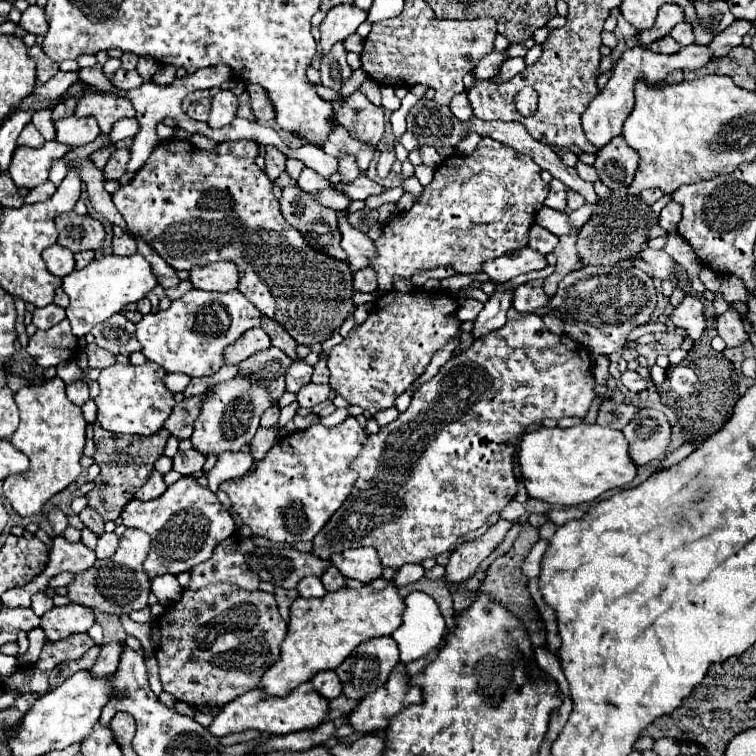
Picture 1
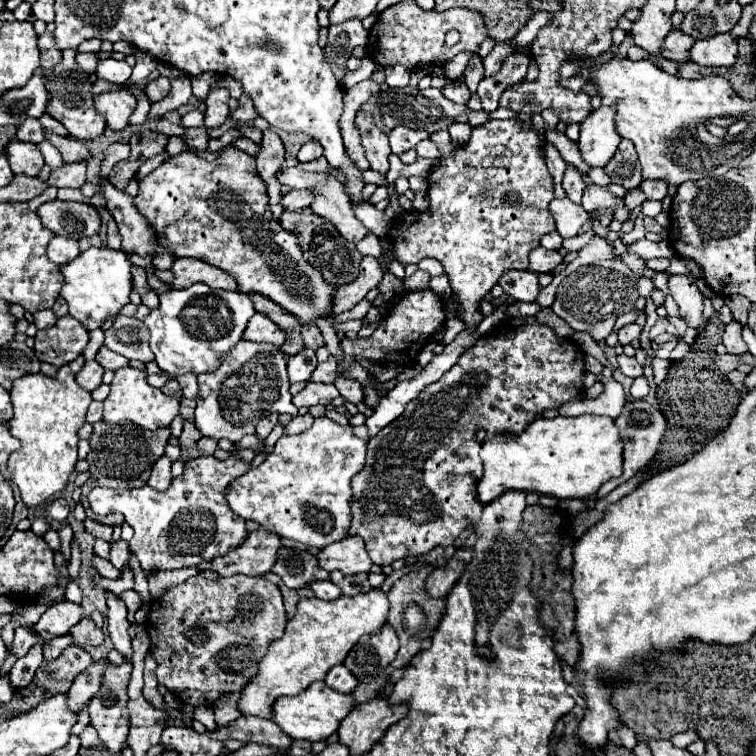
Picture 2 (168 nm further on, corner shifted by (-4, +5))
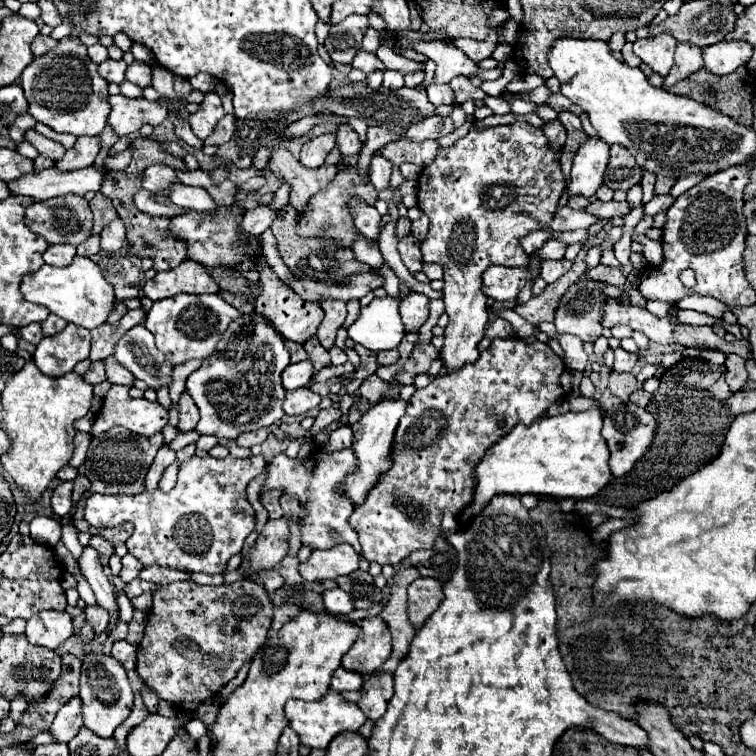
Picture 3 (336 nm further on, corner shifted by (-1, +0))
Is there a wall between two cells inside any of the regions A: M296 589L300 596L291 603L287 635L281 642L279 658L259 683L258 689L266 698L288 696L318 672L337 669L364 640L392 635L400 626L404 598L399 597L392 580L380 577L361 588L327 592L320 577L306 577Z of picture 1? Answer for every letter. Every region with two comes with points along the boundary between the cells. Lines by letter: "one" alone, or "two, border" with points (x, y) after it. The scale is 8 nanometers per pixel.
A: two, border (328, 592), (318, 598), (302, 597), (300, 594)

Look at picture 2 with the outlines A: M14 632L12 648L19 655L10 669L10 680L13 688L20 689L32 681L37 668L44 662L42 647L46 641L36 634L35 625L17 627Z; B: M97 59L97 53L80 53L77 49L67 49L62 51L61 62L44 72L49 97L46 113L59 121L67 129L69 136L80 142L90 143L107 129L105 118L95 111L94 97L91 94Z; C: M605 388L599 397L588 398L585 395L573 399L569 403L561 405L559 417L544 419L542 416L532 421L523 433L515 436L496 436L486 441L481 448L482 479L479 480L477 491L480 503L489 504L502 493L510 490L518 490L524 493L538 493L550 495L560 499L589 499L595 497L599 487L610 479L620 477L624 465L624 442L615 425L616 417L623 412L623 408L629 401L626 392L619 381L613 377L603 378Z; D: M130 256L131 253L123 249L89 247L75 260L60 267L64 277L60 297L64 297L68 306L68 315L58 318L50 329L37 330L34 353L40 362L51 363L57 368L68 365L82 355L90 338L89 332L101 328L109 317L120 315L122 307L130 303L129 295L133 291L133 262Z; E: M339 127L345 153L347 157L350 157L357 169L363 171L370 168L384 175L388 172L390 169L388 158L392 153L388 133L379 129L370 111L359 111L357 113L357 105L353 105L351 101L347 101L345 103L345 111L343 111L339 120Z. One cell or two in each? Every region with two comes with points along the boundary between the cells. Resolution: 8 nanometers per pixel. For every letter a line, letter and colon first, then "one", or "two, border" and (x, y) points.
A: two, border (27, 625), (27, 628), (37, 642), (28, 651), (19, 654)
B: two, border (77, 51), (74, 59), (76, 65), (81, 70), (92, 75)
C: two, border (559, 416), (593, 413), (609, 416), (613, 419)
D: two, border (68, 314), (78, 320), (88, 332)
E: two, border (356, 112), (353, 121), (359, 131), (361, 146), (370, 167)

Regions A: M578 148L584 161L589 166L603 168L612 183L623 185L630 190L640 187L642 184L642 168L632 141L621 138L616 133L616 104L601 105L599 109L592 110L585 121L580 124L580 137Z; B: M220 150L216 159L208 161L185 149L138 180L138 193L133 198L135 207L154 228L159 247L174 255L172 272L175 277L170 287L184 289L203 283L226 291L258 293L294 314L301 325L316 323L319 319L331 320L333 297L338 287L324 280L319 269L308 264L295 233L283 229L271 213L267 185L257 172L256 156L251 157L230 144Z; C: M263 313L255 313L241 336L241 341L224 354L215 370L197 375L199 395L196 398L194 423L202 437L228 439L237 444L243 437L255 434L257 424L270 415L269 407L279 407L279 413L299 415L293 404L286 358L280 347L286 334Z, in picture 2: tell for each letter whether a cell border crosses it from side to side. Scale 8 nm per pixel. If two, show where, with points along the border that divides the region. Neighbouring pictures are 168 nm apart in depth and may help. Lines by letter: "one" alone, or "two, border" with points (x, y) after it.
A: two, border (622, 138), (607, 163), (601, 167)
B: two, border (174, 258), (193, 257), (205, 260), (227, 272), (234, 279), (238, 289)
C: two, border (242, 340), (268, 342), (279, 348)

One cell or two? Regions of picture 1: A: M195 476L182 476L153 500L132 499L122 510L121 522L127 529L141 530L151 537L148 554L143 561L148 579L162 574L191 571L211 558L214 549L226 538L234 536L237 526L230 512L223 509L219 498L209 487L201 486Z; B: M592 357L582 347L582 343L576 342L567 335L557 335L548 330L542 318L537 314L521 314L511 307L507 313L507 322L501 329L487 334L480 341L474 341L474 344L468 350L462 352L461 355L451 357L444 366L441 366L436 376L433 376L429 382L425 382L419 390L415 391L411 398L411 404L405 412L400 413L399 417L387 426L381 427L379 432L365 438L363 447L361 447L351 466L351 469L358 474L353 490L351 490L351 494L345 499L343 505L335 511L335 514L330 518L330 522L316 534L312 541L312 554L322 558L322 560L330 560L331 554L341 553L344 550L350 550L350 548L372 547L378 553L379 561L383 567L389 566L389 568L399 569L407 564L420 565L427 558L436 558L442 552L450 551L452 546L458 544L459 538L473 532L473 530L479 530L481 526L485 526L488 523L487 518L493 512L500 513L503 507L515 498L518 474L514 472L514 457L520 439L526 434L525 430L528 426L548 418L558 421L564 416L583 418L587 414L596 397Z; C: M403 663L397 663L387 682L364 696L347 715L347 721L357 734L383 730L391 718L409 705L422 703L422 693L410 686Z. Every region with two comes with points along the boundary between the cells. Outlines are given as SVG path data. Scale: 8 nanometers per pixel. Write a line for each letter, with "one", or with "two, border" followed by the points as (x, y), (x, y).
A: one
B: one
C: one

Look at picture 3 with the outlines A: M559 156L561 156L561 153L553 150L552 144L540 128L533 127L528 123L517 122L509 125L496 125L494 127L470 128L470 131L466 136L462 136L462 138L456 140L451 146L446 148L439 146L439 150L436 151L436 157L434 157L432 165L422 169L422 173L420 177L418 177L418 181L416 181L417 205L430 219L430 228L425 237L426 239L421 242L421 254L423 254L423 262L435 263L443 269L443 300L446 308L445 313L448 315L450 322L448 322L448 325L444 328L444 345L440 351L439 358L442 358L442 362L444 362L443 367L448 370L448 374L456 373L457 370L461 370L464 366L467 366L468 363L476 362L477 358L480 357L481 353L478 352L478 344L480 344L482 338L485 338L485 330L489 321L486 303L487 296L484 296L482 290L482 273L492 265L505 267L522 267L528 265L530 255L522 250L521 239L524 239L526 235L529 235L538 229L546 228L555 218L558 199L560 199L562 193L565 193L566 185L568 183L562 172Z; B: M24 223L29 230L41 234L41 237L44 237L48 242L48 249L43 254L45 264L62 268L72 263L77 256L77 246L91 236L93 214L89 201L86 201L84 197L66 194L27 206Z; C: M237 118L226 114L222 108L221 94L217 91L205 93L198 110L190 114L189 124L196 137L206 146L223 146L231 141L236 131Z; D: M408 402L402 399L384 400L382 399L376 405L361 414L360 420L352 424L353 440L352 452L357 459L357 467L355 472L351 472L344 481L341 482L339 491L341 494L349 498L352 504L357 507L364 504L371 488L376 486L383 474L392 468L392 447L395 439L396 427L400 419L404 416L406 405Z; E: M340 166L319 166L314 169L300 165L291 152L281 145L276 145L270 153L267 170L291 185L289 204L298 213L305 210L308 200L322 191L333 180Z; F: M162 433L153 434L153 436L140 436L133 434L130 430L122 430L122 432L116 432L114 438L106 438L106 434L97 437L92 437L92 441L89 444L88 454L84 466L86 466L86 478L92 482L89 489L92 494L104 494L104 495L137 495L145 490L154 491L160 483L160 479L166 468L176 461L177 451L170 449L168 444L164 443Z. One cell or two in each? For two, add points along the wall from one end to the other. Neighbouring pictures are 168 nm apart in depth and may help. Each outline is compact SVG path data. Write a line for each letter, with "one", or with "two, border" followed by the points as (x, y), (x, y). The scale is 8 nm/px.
A: one
B: two, border (48, 245), (51, 243), (67, 243), (76, 247)
C: two, border (225, 113), (214, 127), (203, 141)
D: one
E: one
F: two, border (164, 443), (157, 450), (145, 473), (145, 489)

